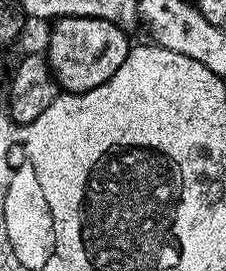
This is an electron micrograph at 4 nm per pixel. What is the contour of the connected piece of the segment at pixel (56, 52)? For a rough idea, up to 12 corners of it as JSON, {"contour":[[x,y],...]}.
{"contour":[[85,16],[51,25],[64,92],[89,92],[126,62],[129,33]]}

